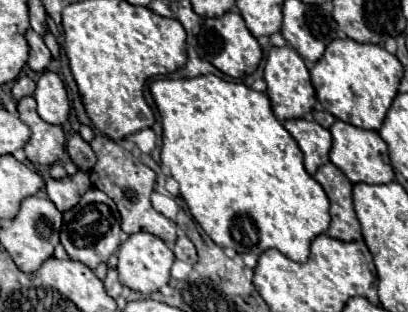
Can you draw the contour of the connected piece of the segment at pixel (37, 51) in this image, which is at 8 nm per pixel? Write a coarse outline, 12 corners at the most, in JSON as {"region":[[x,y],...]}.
{"region":[[33,29],[25,33],[31,53],[29,67],[47,71],[51,53]]}

